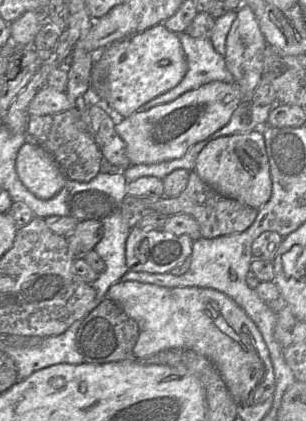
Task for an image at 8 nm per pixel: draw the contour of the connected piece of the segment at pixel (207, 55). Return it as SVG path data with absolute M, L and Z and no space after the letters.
M185 31L176 34L187 61L188 69L185 76L174 88L141 105L136 112L143 112L156 105L173 101L185 92L213 81L235 82L226 67L224 57L214 49L211 39L193 38Z

